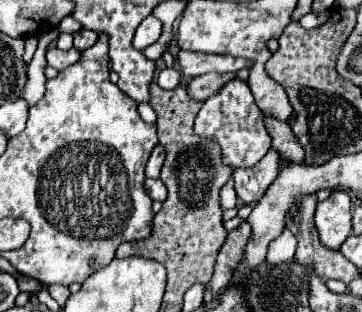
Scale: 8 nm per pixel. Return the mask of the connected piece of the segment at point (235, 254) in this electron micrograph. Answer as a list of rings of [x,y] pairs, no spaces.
[[[244,222],[236,230],[228,232],[226,242],[220,248],[220,254],[216,258],[214,274],[212,274],[212,280],[210,280],[210,288],[214,290],[214,296],[220,294],[228,286],[228,282],[232,278],[232,272],[242,258],[242,252],[244,252],[244,246],[246,246],[248,238],[250,238],[250,224],[248,222]]]

